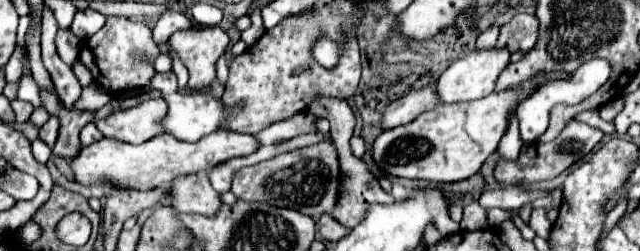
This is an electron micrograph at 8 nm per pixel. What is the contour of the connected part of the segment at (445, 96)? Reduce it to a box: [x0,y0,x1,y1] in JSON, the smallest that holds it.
[438,47,510,103]

